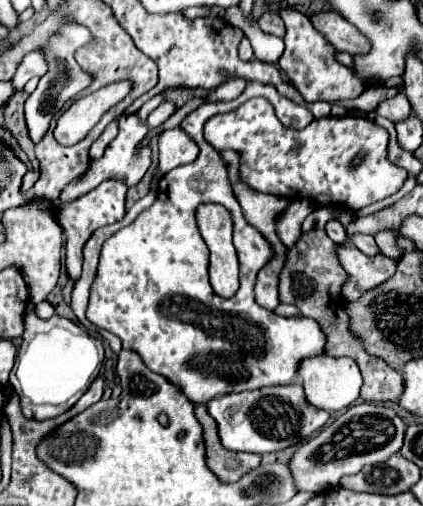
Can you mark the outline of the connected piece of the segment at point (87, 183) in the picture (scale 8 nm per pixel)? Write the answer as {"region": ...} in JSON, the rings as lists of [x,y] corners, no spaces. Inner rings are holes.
{"region":[[[135,114],[123,116],[123,118],[119,120],[119,134],[117,134],[115,140],[109,142],[109,146],[105,148],[103,158],[99,158],[97,162],[91,162],[89,168],[82,176],[77,178],[77,180],[73,180],[73,184],[67,184],[67,186],[61,190],[59,202],[65,204],[65,202],[69,202],[69,200],[77,200],[77,198],[81,198],[83,194],[91,192],[91,190],[96,188],[101,182],[111,180],[111,178],[117,178],[117,180],[125,182],[129,188],[137,186],[137,184],[143,180],[143,176],[145,176],[145,172],[149,170],[149,166],[151,166],[151,146],[141,142],[141,140],[147,138],[147,134],[149,134],[149,128],[141,122],[141,118],[137,118]]]}

